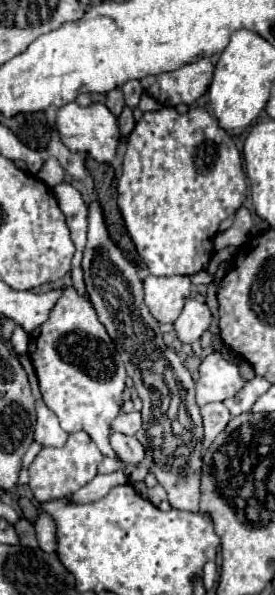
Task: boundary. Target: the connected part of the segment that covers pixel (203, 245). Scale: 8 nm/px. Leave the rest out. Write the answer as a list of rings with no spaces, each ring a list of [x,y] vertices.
[[[163,108],[159,112],[145,112],[131,132],[117,194],[127,232],[149,272],[153,276],[193,276],[209,266],[219,224],[243,204],[247,178],[233,138],[215,118],[203,108],[189,108],[187,114],[177,114],[175,108]]]

